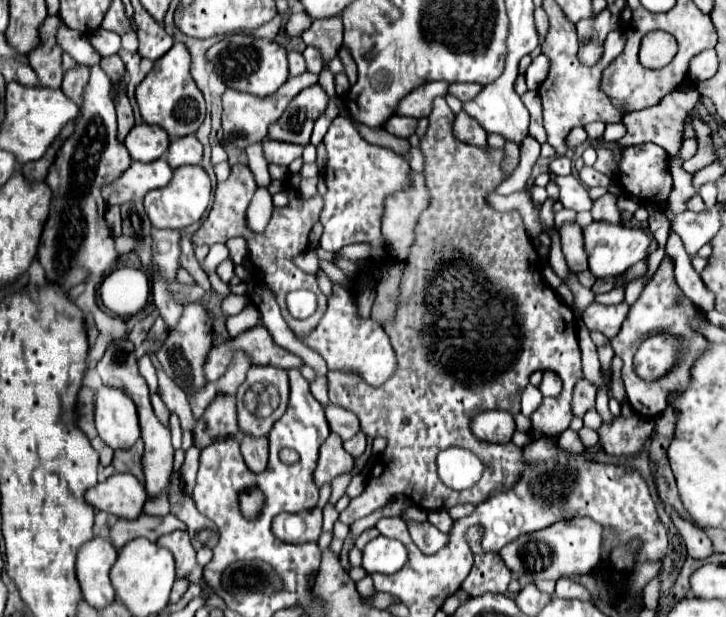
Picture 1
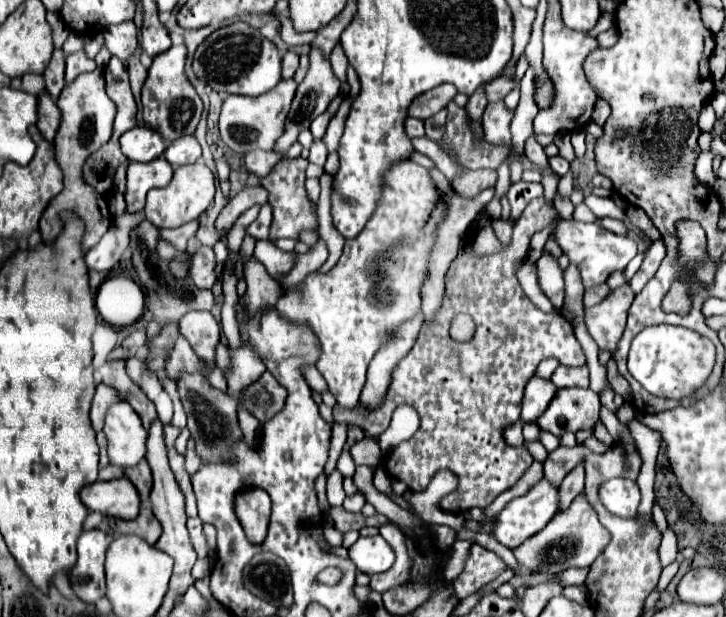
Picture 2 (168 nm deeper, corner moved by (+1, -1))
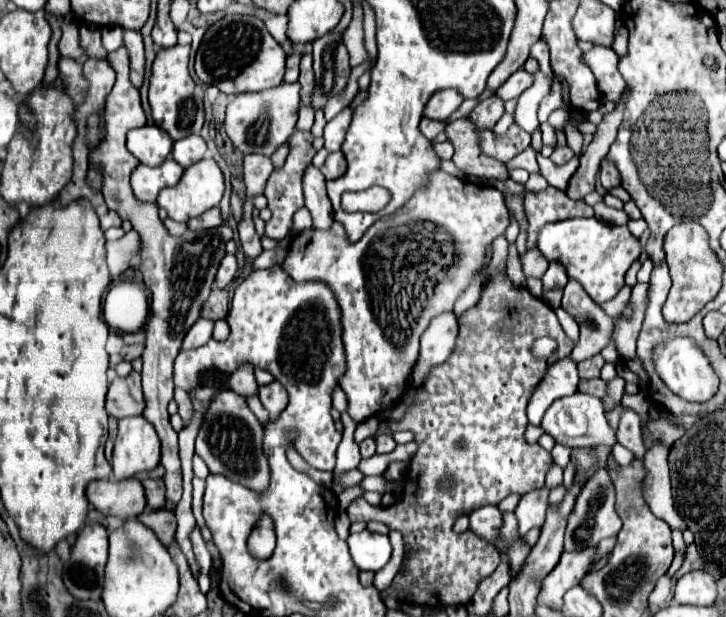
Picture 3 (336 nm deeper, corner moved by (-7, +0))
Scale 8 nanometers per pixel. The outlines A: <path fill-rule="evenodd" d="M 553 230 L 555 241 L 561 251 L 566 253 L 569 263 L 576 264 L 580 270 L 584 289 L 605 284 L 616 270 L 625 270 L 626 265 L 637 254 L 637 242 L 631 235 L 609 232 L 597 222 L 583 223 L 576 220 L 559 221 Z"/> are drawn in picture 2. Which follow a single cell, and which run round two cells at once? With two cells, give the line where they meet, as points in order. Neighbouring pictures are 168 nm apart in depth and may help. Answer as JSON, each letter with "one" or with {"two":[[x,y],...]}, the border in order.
{"A":"one"}

